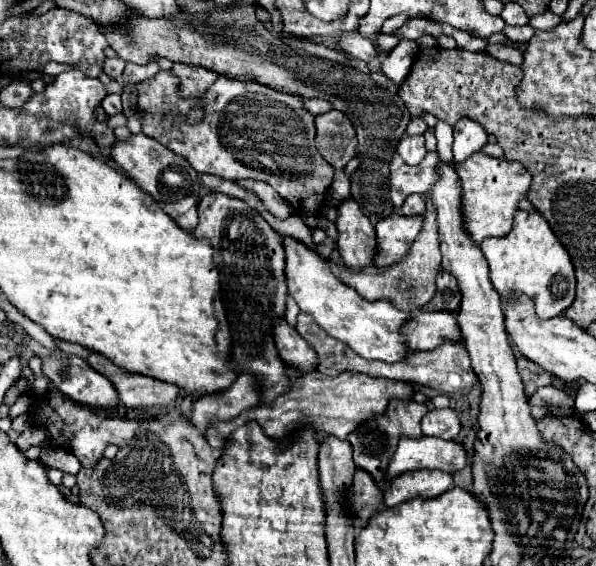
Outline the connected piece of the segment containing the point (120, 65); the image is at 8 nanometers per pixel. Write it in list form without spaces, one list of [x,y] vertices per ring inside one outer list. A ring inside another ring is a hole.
[[[107,58],[105,60],[105,72],[109,76],[121,76],[123,68],[125,68],[125,60],[121,60],[121,58]]]

